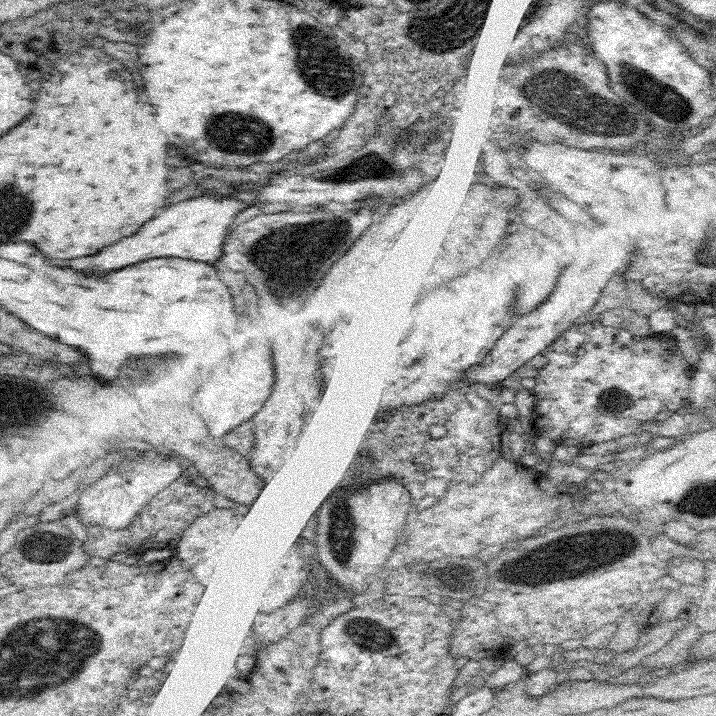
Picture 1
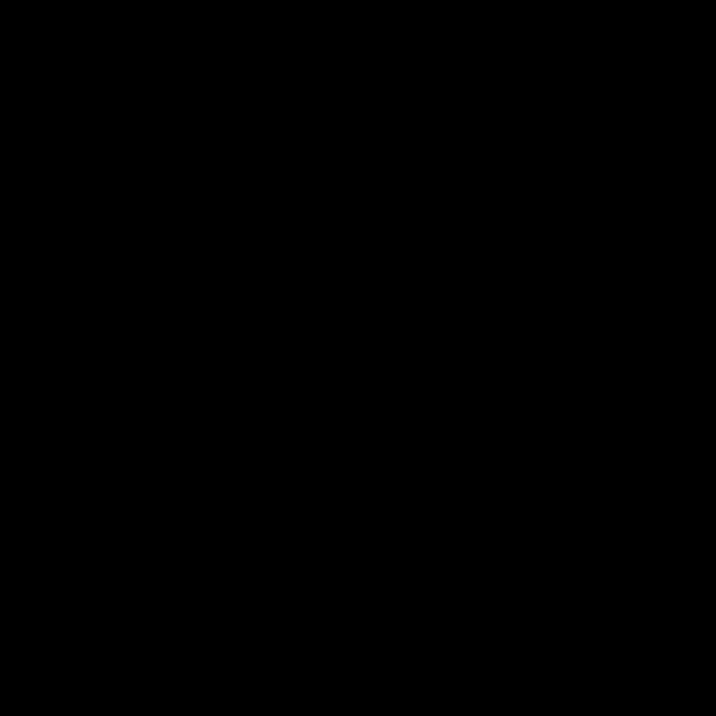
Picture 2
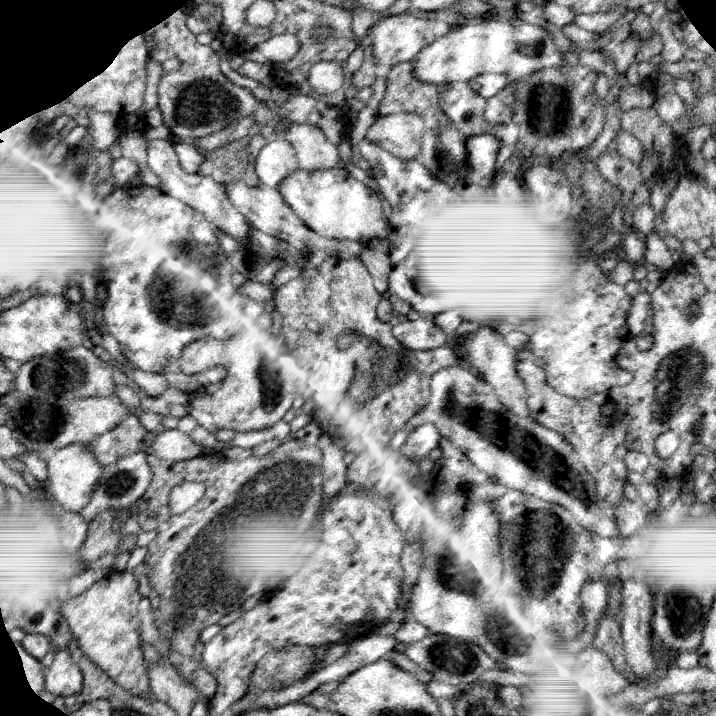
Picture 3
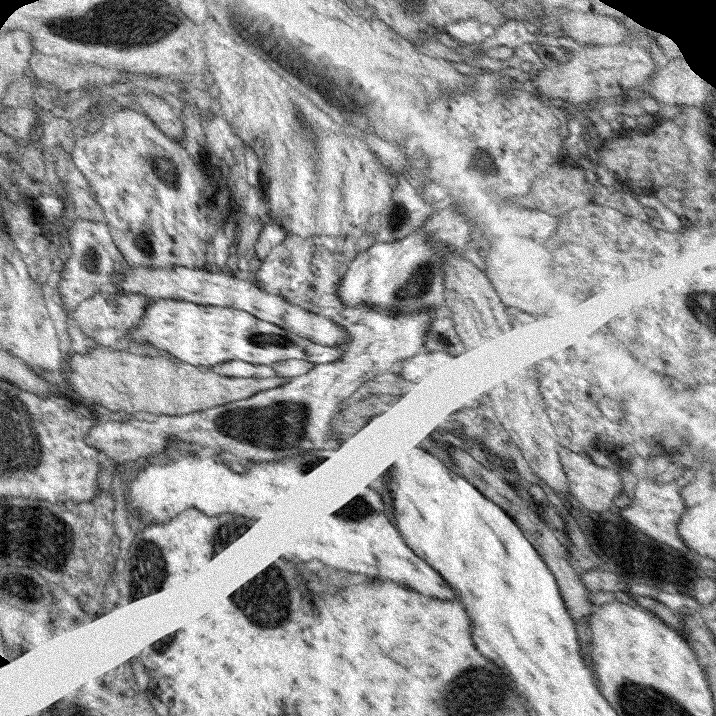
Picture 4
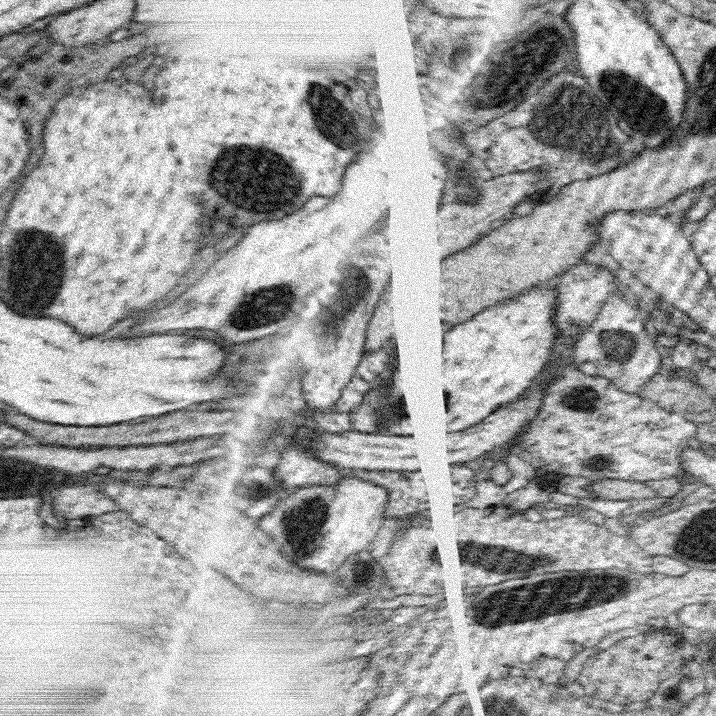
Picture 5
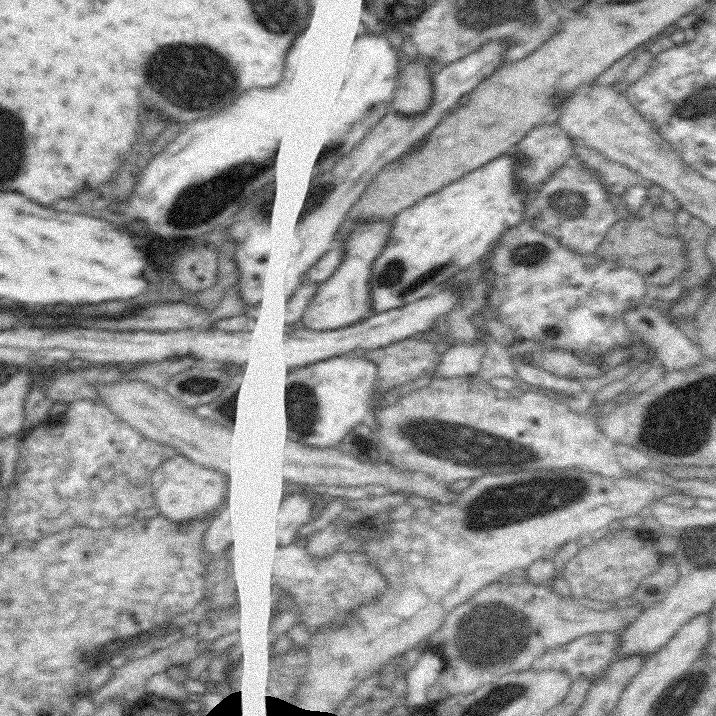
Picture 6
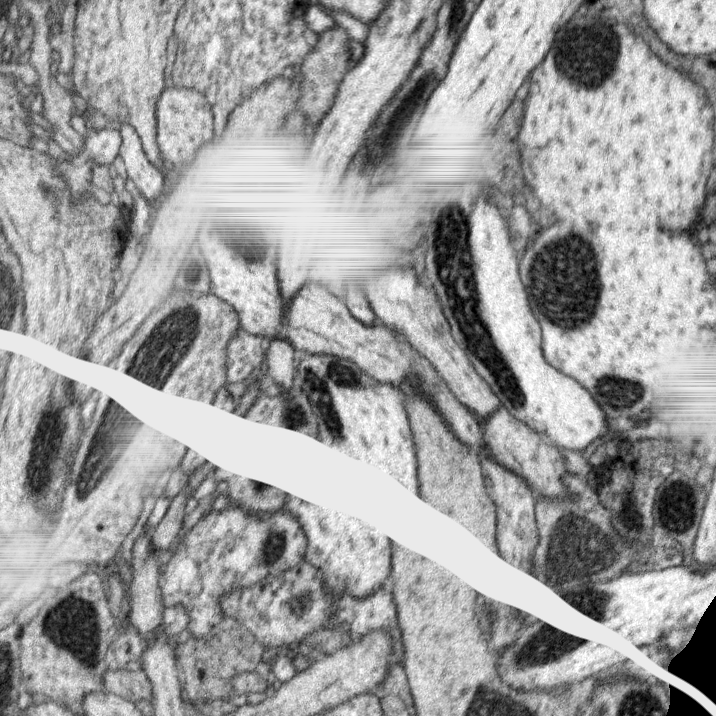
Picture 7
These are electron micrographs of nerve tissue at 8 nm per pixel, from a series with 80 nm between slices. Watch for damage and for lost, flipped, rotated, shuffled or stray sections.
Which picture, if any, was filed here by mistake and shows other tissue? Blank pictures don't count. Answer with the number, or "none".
3

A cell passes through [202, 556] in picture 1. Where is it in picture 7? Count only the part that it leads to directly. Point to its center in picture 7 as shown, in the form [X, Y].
[182, 118]

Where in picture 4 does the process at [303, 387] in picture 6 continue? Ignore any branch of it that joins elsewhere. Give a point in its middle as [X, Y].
[405, 274]

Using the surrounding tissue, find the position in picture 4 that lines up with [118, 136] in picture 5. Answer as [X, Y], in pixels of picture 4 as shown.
[325, 715]

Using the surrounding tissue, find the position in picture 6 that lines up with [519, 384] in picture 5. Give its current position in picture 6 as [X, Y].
[469, 249]

